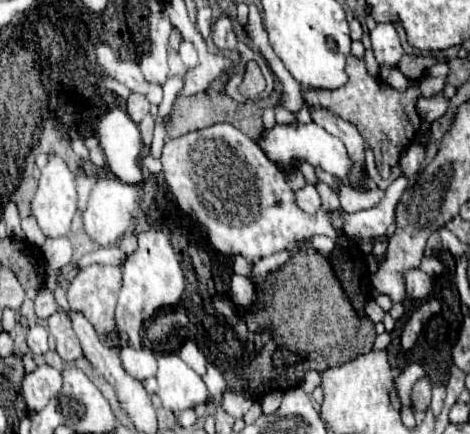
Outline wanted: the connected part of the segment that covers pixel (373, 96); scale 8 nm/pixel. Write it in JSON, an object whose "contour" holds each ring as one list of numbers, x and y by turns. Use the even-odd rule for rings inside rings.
{"contour":[[357,56,347,58,347,74,349,82,341,86,339,90,305,90,303,98,307,104,327,108,341,116,343,120,349,120,357,126,357,130,363,134,363,138,371,144,377,170,383,178,389,178,391,168,399,162,401,152,409,148,409,142,419,130,419,116,417,116,417,100,421,98,421,88,417,80,409,80,405,90,395,90,391,84,381,82,377,76,371,76,367,72,365,60]]}

